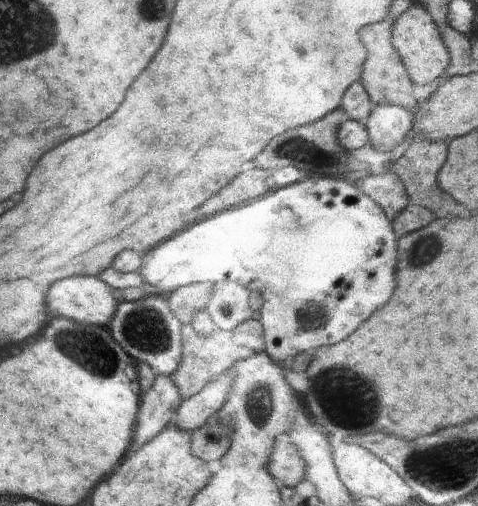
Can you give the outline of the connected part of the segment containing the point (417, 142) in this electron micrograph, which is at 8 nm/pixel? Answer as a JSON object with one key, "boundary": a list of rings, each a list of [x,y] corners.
{"boundary":[[[410,136],[412,143],[410,143],[410,151],[405,151],[399,159],[392,163],[391,170],[402,180],[406,185],[406,193],[410,197],[412,205],[420,205],[420,207],[428,207],[432,209],[438,217],[446,217],[450,213],[458,213],[458,203],[454,203],[446,193],[442,193],[438,189],[436,183],[436,175],[440,171],[440,167],[444,165],[447,160],[446,143],[448,141],[434,142],[424,139],[423,136]]]}

